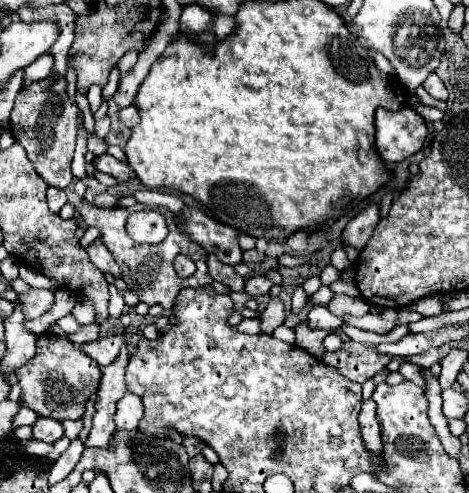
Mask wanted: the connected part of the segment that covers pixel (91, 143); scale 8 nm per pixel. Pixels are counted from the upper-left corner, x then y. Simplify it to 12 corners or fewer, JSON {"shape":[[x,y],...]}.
{"shape":[[88,134],[88,150],[94,156],[106,152],[104,140],[96,134]]}

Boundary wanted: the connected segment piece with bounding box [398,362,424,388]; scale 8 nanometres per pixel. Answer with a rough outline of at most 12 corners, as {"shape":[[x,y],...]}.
{"shape":[[412,362],[398,368],[406,380],[424,388],[420,368]]}

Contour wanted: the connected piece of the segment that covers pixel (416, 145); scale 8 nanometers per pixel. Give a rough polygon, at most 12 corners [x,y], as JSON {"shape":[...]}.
{"shape":[[378,108],[374,146],[386,164],[422,150],[424,118]]}

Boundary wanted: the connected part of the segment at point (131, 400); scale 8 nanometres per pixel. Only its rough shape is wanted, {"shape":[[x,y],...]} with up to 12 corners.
{"shape":[[126,392],[114,414],[116,428],[136,430],[142,400]]}

